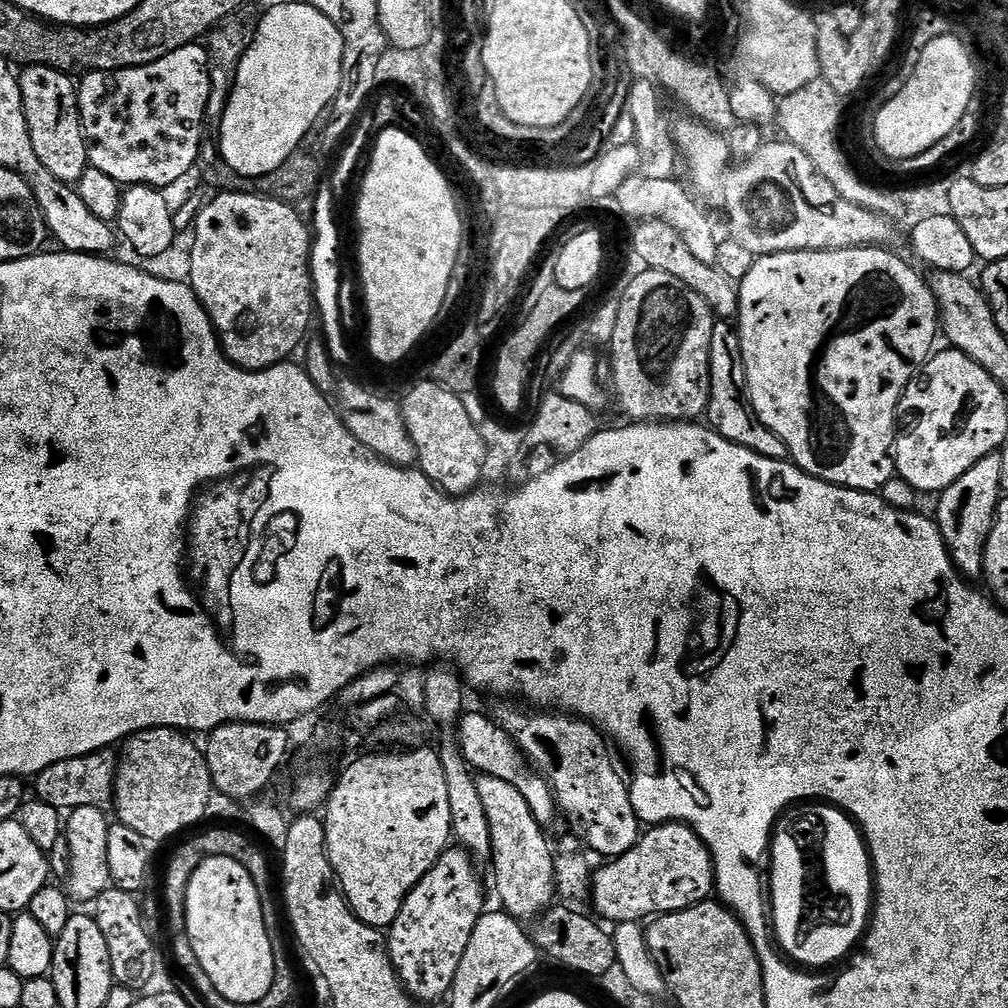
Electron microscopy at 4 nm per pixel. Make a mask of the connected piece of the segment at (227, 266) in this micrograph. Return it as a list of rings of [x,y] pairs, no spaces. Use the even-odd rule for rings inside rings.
[[[221,192],[212,196],[213,200],[196,216],[193,232],[195,237],[192,257],[190,258],[190,287],[202,302],[206,314],[212,319],[212,325],[216,328],[216,335],[220,338],[220,347],[224,349],[225,356],[238,368],[249,372],[261,372],[264,368],[272,368],[276,364],[283,364],[289,359],[288,356],[296,347],[305,343],[309,335],[308,327],[314,318],[314,295],[312,283],[312,249],[313,237],[310,235],[309,225],[304,225],[304,220],[295,212],[297,210],[286,200],[276,200],[272,196],[263,196],[258,193],[226,193]]]

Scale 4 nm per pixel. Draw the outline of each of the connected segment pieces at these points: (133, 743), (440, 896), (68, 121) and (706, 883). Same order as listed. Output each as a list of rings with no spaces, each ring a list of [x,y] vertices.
[[[150,728],[123,741],[116,765],[115,819],[150,842],[168,840],[187,828],[195,829],[214,797],[208,763],[201,745],[191,744],[183,731]]]
[[[459,846],[445,848],[438,862],[410,890],[404,900],[398,918],[386,932],[388,957],[396,967],[396,974],[403,984],[405,992],[417,1002],[423,1000],[440,1000],[449,995],[454,982],[454,974],[458,974],[458,962],[462,962],[462,954],[466,954],[466,946],[470,943],[470,934],[474,934],[474,926],[478,926],[480,917],[486,911],[484,905],[484,888],[480,885],[480,876],[476,873],[477,865],[471,856]]]
[[[37,64],[25,67],[19,73],[18,79],[30,130],[30,142],[34,142],[34,154],[38,154],[42,166],[46,166],[46,170],[50,170],[54,178],[58,178],[63,184],[76,186],[90,166],[84,131],[80,125],[77,81],[67,72]]]
[[[689,824],[649,827],[627,854],[601,864],[604,865],[592,874],[590,901],[596,907],[595,915],[601,921],[612,920],[613,925],[644,922],[665,912],[681,912],[705,902],[715,891],[712,856]]]

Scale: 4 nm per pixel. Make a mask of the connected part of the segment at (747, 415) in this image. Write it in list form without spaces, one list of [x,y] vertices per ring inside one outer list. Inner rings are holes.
[[[728,322],[713,323],[710,338],[710,402],[706,413],[707,427],[746,450],[754,450],[754,454],[762,454],[771,460],[788,460],[786,442],[782,442],[782,438],[778,438],[774,430],[770,430],[758,419],[749,401],[745,384],[746,366],[740,349],[739,331]]]

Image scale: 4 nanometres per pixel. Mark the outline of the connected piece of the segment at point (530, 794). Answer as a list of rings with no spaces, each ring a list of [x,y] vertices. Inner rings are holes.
[[[465,711],[458,721],[458,743],[460,753],[464,756],[464,761],[468,767],[475,770],[481,776],[493,776],[508,782],[515,787],[526,798],[526,803],[531,814],[537,822],[543,826],[549,826],[558,817],[556,807],[556,797],[552,794],[552,786],[544,779],[541,773],[532,767],[527,756],[520,751],[516,740],[506,729],[495,719],[483,716],[480,712]]]

